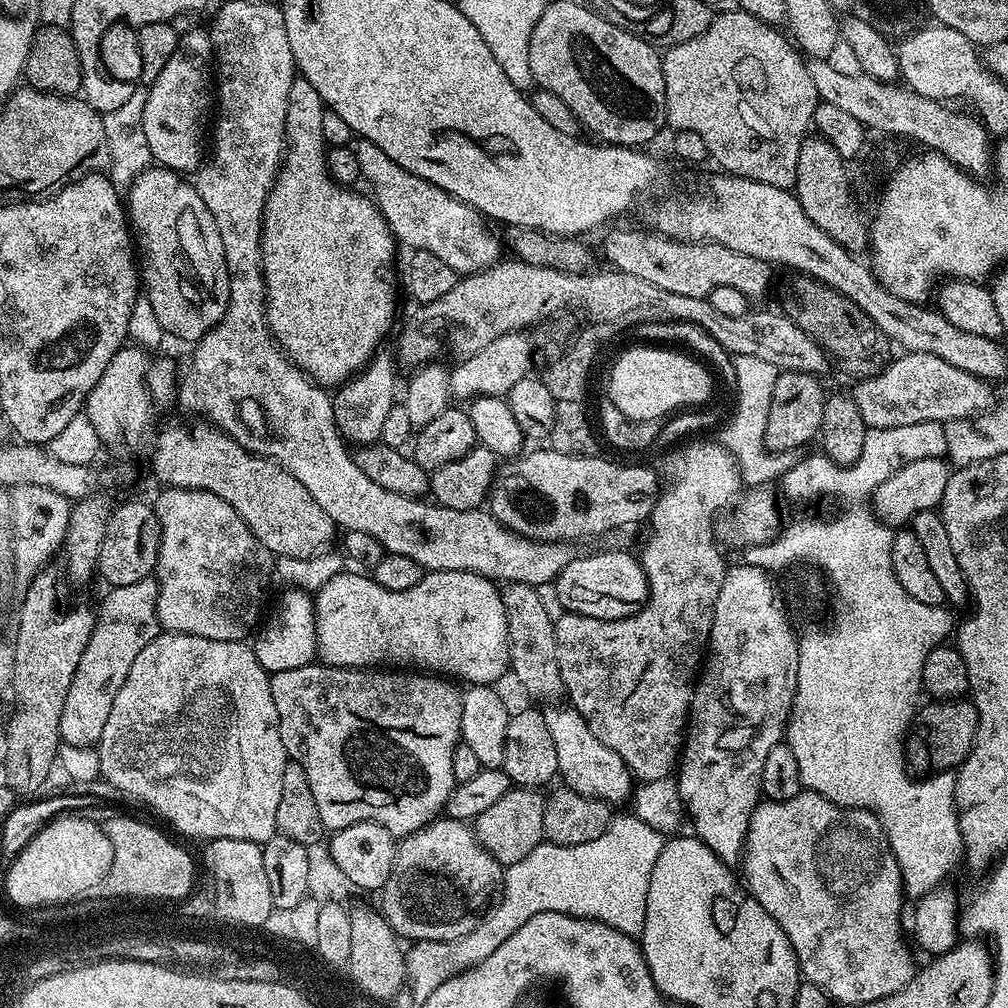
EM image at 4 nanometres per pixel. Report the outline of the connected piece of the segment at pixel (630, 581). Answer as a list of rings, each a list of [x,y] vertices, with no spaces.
[[[592,552],[589,556],[577,555],[565,566],[554,581],[556,600],[564,607],[565,613],[573,616],[589,616],[599,620],[621,620],[639,612],[642,602],[647,601],[648,579],[644,573],[643,563],[635,560],[628,552]]]

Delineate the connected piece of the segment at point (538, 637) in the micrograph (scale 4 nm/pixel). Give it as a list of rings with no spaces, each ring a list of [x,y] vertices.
[[[508,584],[500,593],[504,603],[504,613],[508,623],[508,662],[511,675],[516,675],[516,680],[536,700],[548,700],[544,702],[556,702],[559,696],[565,695],[562,674],[558,666],[558,646],[556,645],[556,626],[554,616],[544,609],[544,602],[539,592],[530,584]]]

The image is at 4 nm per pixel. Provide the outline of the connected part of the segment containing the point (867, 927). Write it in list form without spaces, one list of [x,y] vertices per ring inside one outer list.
[[[801,790],[797,796],[789,800],[765,799],[757,804],[750,818],[748,840],[750,842],[745,843],[742,857],[743,883],[751,892],[752,897],[760,903],[762,910],[766,910],[766,914],[770,914],[770,918],[774,918],[774,922],[778,922],[778,926],[782,926],[786,938],[790,938],[790,946],[794,950],[796,961],[800,964],[800,975],[804,980],[814,982],[814,986],[822,986],[822,990],[827,992],[835,1003],[837,1000],[840,1004],[856,1004],[856,1006],[863,1006],[866,1002],[874,1002],[887,996],[893,996],[894,993],[902,990],[912,981],[914,975],[912,956],[908,953],[903,938],[900,937],[900,911],[904,908],[904,900],[906,901],[902,870],[898,866],[898,858],[890,846],[888,836],[884,833],[884,828],[878,817],[866,808],[845,810],[824,796],[819,796],[817,792]]]

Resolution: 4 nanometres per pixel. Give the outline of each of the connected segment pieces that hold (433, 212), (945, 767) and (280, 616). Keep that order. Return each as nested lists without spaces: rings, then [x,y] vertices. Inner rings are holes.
[[[361,139],[355,149],[361,175],[364,175],[366,180],[368,178],[374,188],[372,196],[377,208],[386,218],[392,235],[403,247],[406,246],[405,249],[430,250],[460,276],[480,272],[499,261],[502,254],[500,244],[488,228],[489,223],[479,211],[454,198],[444,188],[434,186],[433,183],[426,182],[425,179],[420,179],[414,173],[406,171],[404,167],[398,166],[384,150],[374,146],[369,140]]]
[[[971,699],[937,700],[925,703],[917,711],[910,735],[906,740],[906,763],[913,773],[931,774],[959,769],[964,759],[972,753],[976,731],[980,725],[978,710]]]
[[[299,587],[290,588],[292,589],[289,592],[281,594],[276,609],[269,616],[267,613],[266,619],[259,625],[254,636],[258,662],[270,674],[282,670],[294,670],[298,666],[311,664],[317,659],[316,605],[313,597]]]

